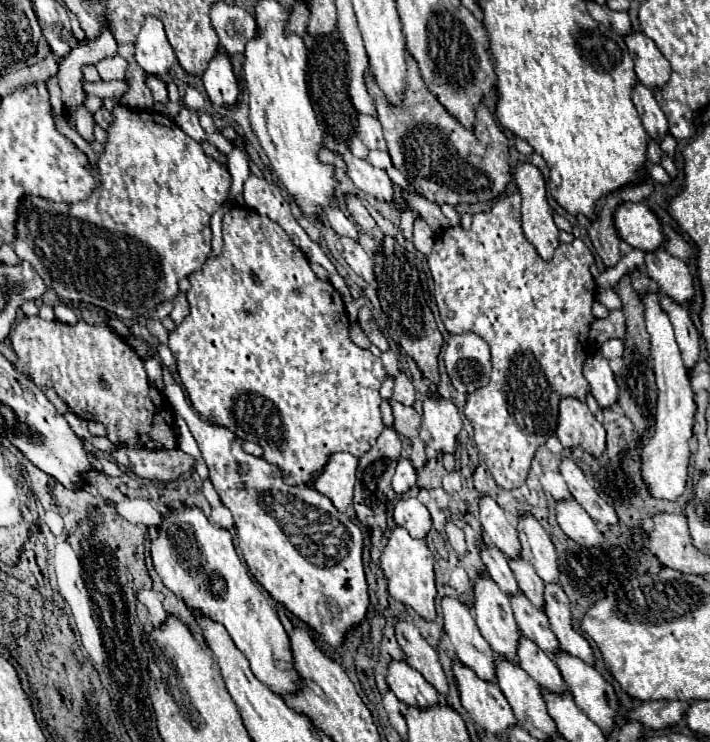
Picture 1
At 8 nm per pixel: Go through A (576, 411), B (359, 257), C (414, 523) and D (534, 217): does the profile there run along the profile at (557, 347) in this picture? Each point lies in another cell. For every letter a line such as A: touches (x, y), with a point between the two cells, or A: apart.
A: touches (558, 409)
B: apart
C: apart
D: touches (528, 239)

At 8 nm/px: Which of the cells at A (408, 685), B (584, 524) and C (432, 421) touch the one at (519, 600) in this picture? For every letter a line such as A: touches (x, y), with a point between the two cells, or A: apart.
A: apart
B: apart
C: apart

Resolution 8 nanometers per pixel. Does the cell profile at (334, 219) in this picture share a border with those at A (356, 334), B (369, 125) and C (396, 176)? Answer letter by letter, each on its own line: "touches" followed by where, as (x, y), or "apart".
A: apart
B: apart
C: apart

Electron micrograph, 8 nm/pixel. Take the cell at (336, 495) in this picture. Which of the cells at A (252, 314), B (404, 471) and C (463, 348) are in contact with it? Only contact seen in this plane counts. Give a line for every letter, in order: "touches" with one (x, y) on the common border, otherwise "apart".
A: touches (329, 460)
B: apart
C: apart

